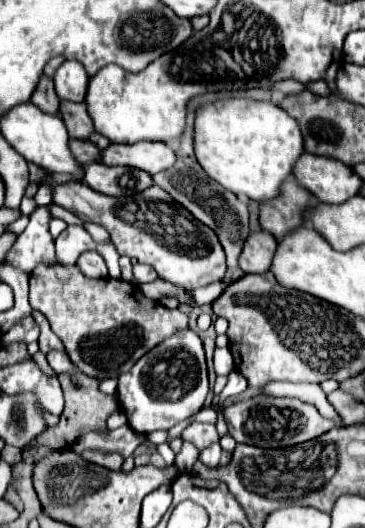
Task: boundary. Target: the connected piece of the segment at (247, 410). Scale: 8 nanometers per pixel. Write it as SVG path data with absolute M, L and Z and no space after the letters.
M254 396L242 402L236 402L234 406L224 408L228 432L236 442L252 444L260 448L286 448L294 446L312 438L322 436L324 432L332 430L336 424L334 420L328 420L320 416L316 406L302 402L298 398L270 398L270 396Z

